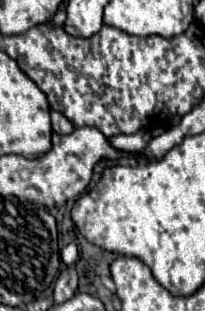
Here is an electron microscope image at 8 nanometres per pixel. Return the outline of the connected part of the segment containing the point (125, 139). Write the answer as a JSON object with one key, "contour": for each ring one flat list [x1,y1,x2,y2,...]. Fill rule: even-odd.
{"contour":[[139,130,135,134,119,134,119,136,113,136,109,138,109,142,117,148,117,150,125,150,125,152,139,152,147,146,147,142,151,140,151,134,145,132,145,130]]}

